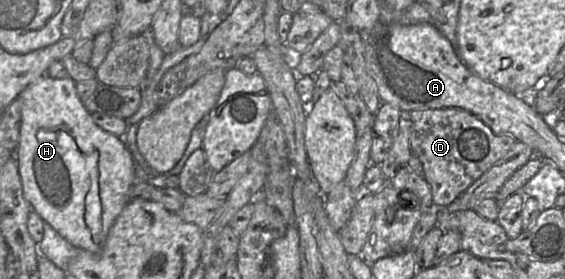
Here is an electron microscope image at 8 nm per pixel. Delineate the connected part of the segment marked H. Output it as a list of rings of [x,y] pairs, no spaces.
[[[47,74],[27,86],[18,96],[21,100],[21,126],[19,144],[16,150],[16,160],[22,182],[23,194],[30,204],[32,211],[35,211],[44,222],[52,226],[64,239],[75,248],[83,249],[91,253],[99,253],[109,234],[115,220],[129,202],[128,193],[134,184],[134,159],[122,141],[95,124],[91,113],[86,109],[76,91],[76,82],[69,76],[62,79],[51,78]]]

